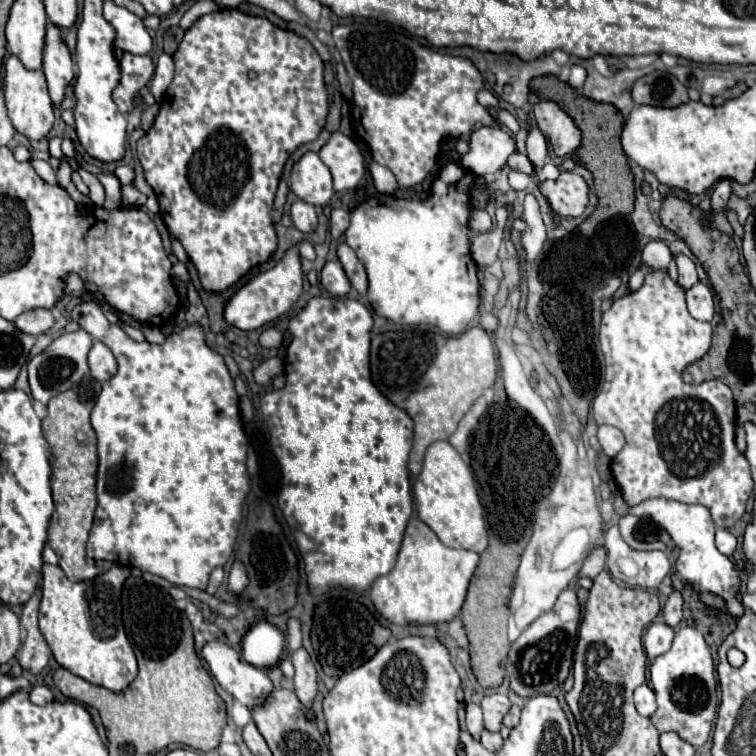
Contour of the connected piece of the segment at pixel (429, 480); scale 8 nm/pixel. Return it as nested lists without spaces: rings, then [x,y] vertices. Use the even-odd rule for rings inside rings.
[[[445,440],[433,442],[423,458],[423,468],[413,484],[413,496],[419,518],[439,536],[445,546],[465,548],[481,554],[487,548],[487,530],[483,506],[477,496],[473,474],[459,452]]]

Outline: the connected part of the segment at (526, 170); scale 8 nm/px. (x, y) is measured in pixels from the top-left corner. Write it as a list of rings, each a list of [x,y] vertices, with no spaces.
[[[513,152],[513,154],[509,156],[509,160],[507,160],[507,166],[509,166],[511,170],[523,172],[523,174],[533,174],[533,172],[535,172],[535,170],[533,170],[533,164],[529,162],[529,158],[527,158],[525,154],[521,154],[521,152]]]

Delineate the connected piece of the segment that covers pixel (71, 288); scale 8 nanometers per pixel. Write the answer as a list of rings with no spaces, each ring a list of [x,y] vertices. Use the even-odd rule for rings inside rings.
[[[69,274],[69,276],[67,276],[65,286],[67,286],[67,292],[69,292],[69,294],[73,294],[75,298],[81,298],[81,296],[85,294],[85,286],[83,286],[81,278],[79,278],[79,276],[75,276],[75,274]]]

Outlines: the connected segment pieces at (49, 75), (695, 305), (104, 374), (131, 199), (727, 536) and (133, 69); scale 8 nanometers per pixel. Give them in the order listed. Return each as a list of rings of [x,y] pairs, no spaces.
[[[47,24],[45,36],[45,50],[43,50],[43,72],[49,86],[49,96],[55,106],[61,104],[65,88],[71,84],[73,72],[73,58],[63,40],[63,32],[55,24]]]
[[[697,282],[693,288],[689,288],[687,290],[687,308],[693,318],[711,322],[715,316],[715,300],[713,300],[709,286]]]
[[[93,342],[91,350],[89,350],[89,356],[87,356],[87,362],[89,362],[89,370],[91,370],[91,376],[99,382],[103,380],[109,380],[115,372],[117,372],[117,362],[115,362],[115,356],[111,354],[111,350],[101,344],[101,342]]]
[[[123,186],[121,188],[121,204],[123,206],[143,206],[145,204],[145,200],[147,200],[147,196],[145,194],[141,194],[137,188],[133,188],[133,186]]]
[[[719,528],[719,530],[717,530],[717,536],[715,536],[715,544],[717,544],[719,552],[723,552],[725,556],[731,556],[731,554],[735,552],[737,540],[735,540],[735,536],[733,536],[729,530]]]
[[[123,52],[119,64],[121,64],[121,82],[113,92],[113,100],[121,114],[129,114],[133,110],[133,96],[153,76],[153,62],[149,56]]]

